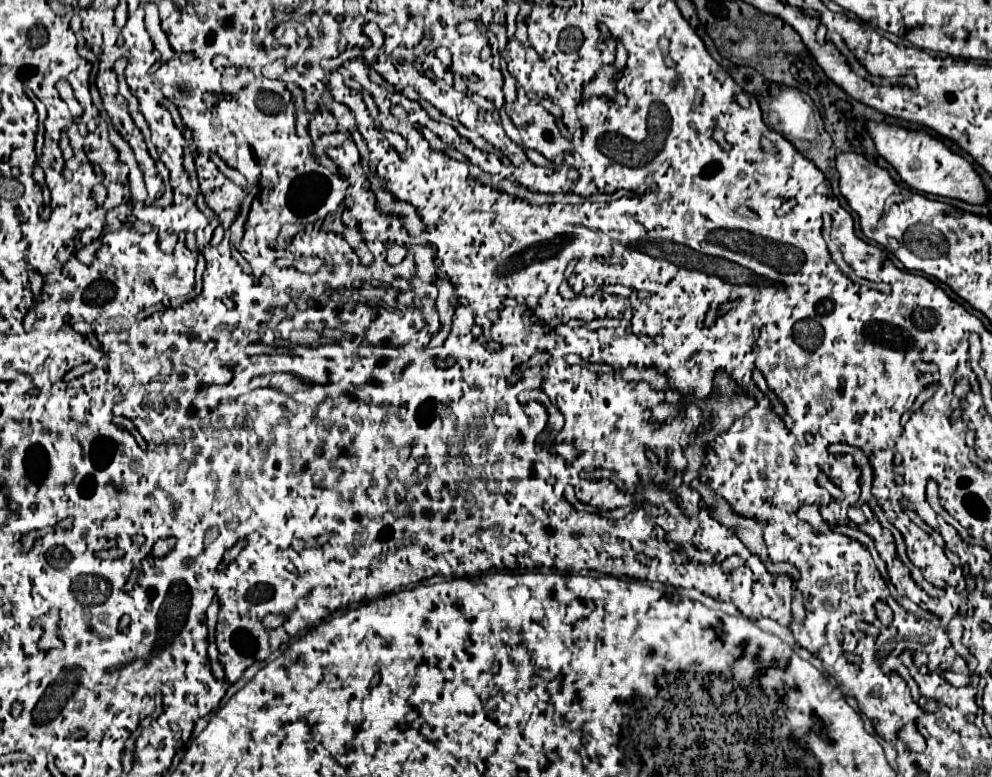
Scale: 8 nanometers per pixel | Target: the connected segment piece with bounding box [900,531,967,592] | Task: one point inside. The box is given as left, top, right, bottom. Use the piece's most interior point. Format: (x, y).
(922, 551)

